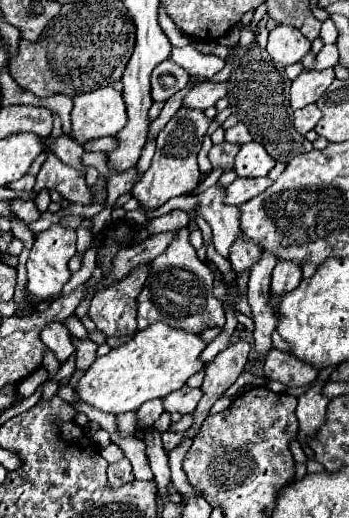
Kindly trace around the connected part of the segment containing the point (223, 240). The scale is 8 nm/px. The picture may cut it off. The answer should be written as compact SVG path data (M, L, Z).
M217 182L209 186L205 192L195 194L195 196L179 196L169 202L165 202L159 208L145 212L135 198L131 198L122 208L126 211L138 210L147 218L160 217L171 212L171 210L185 210L185 208L195 208L213 228L213 246L221 256L229 256L229 248L239 236L239 208L223 204L225 188Z

